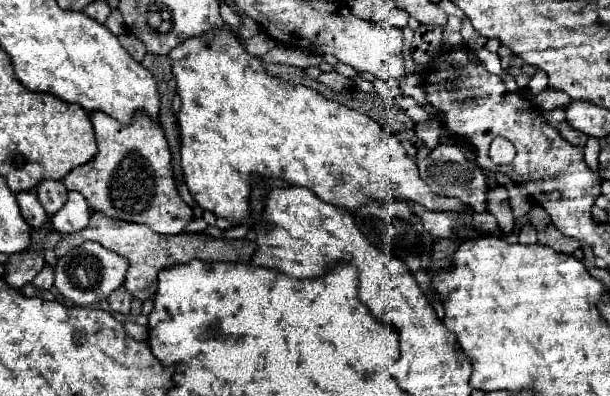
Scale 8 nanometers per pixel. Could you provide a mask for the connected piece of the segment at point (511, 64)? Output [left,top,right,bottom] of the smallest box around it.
[498,46,536,76]

